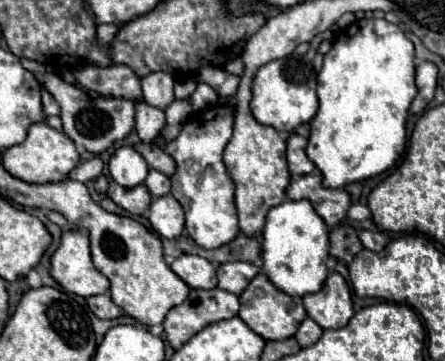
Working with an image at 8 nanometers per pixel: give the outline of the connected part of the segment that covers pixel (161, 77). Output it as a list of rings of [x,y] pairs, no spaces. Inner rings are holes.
[[[151,72],[141,79],[142,93],[149,106],[165,110],[175,99],[175,79],[167,72]]]

